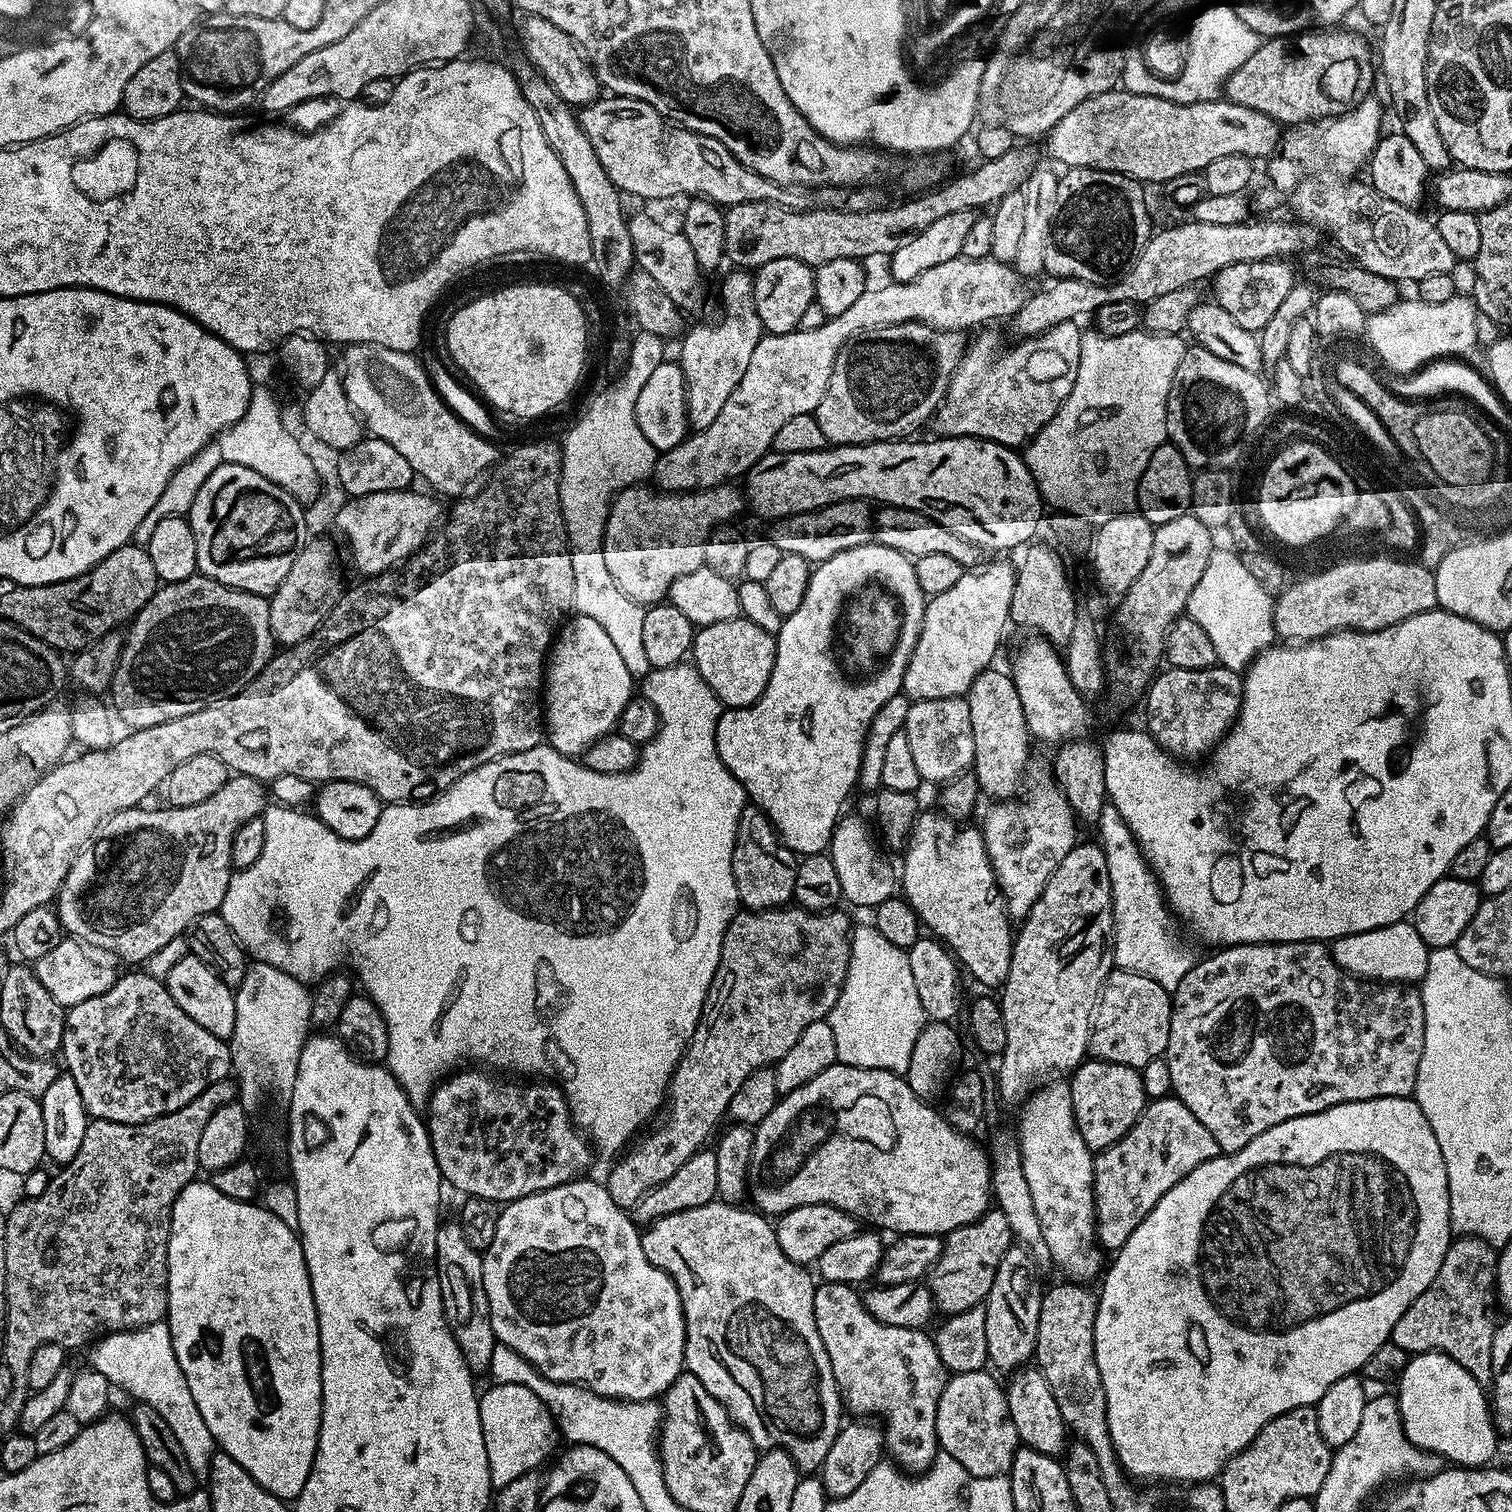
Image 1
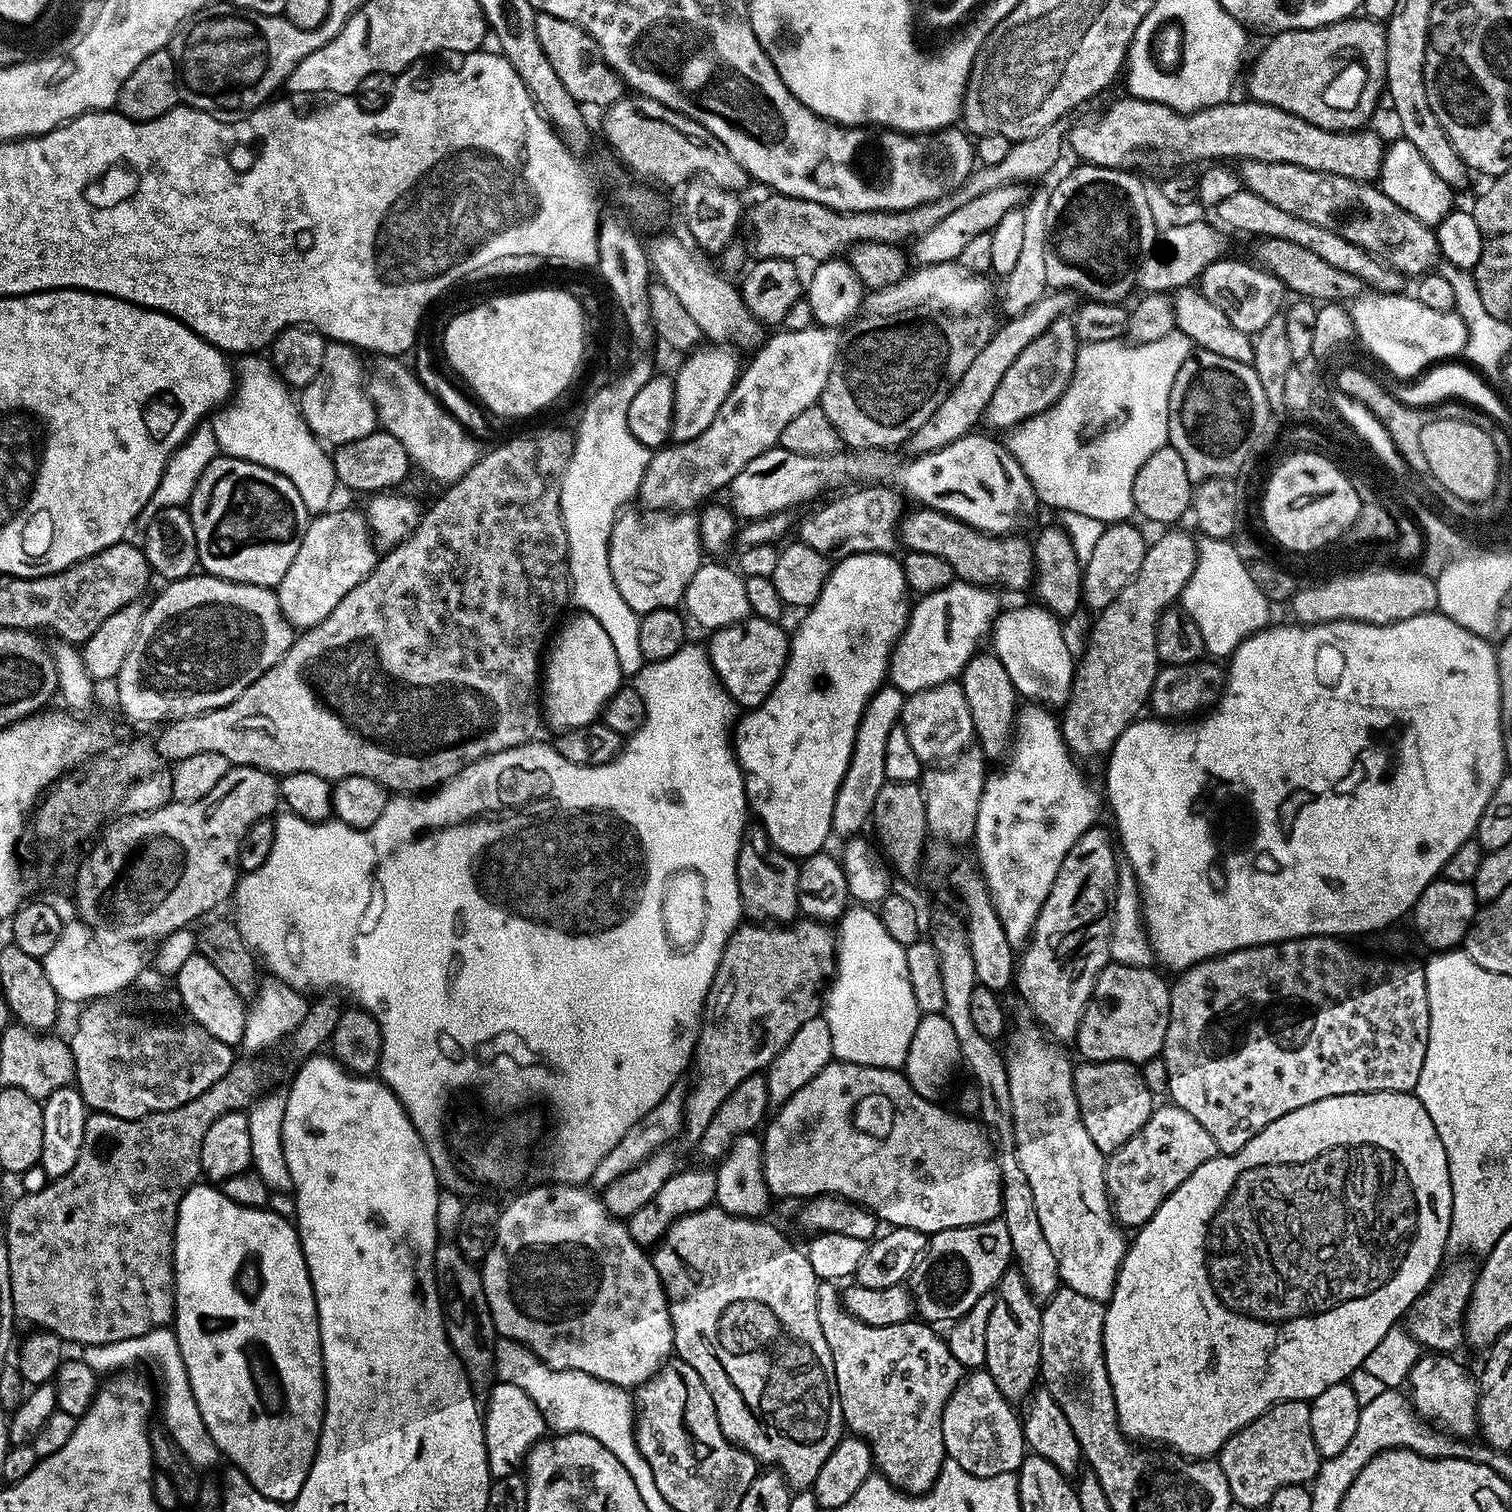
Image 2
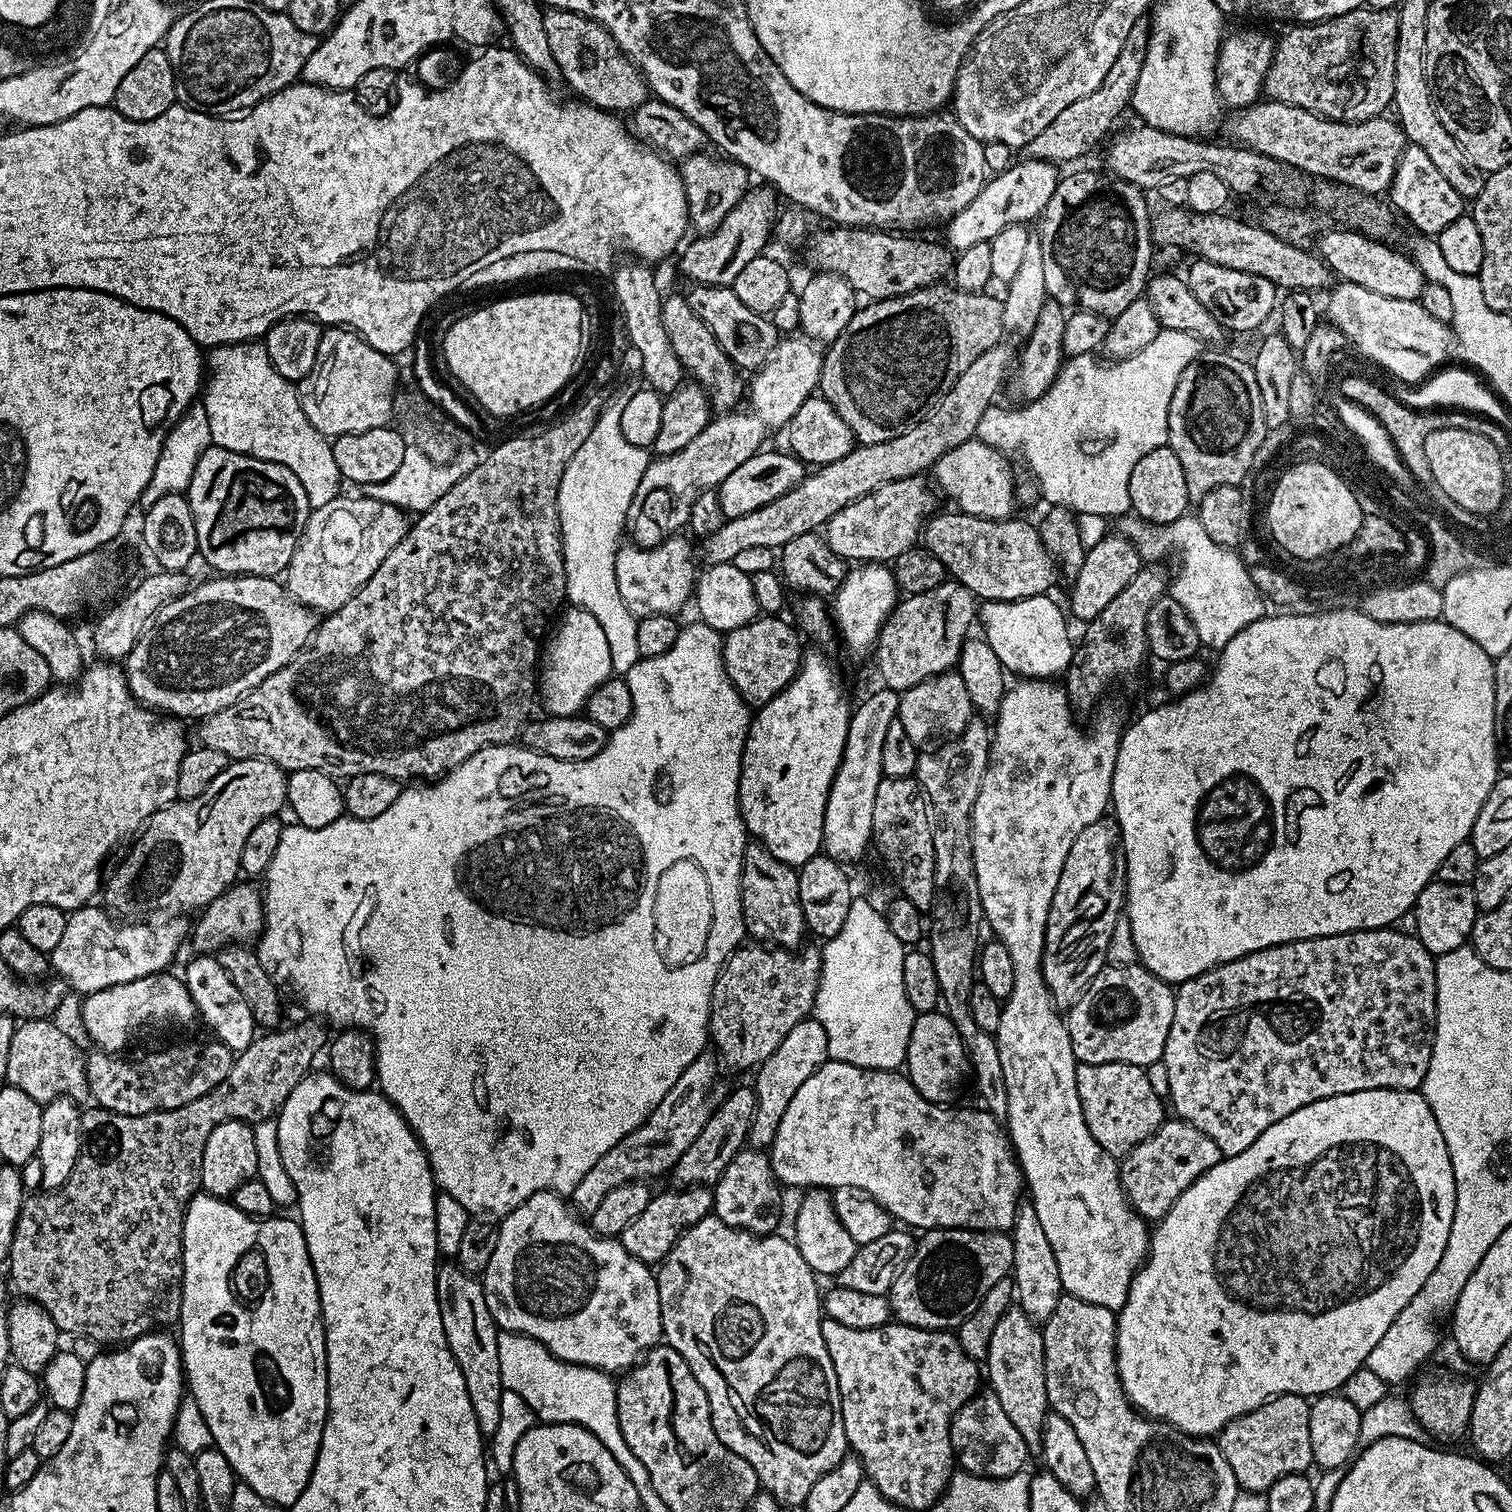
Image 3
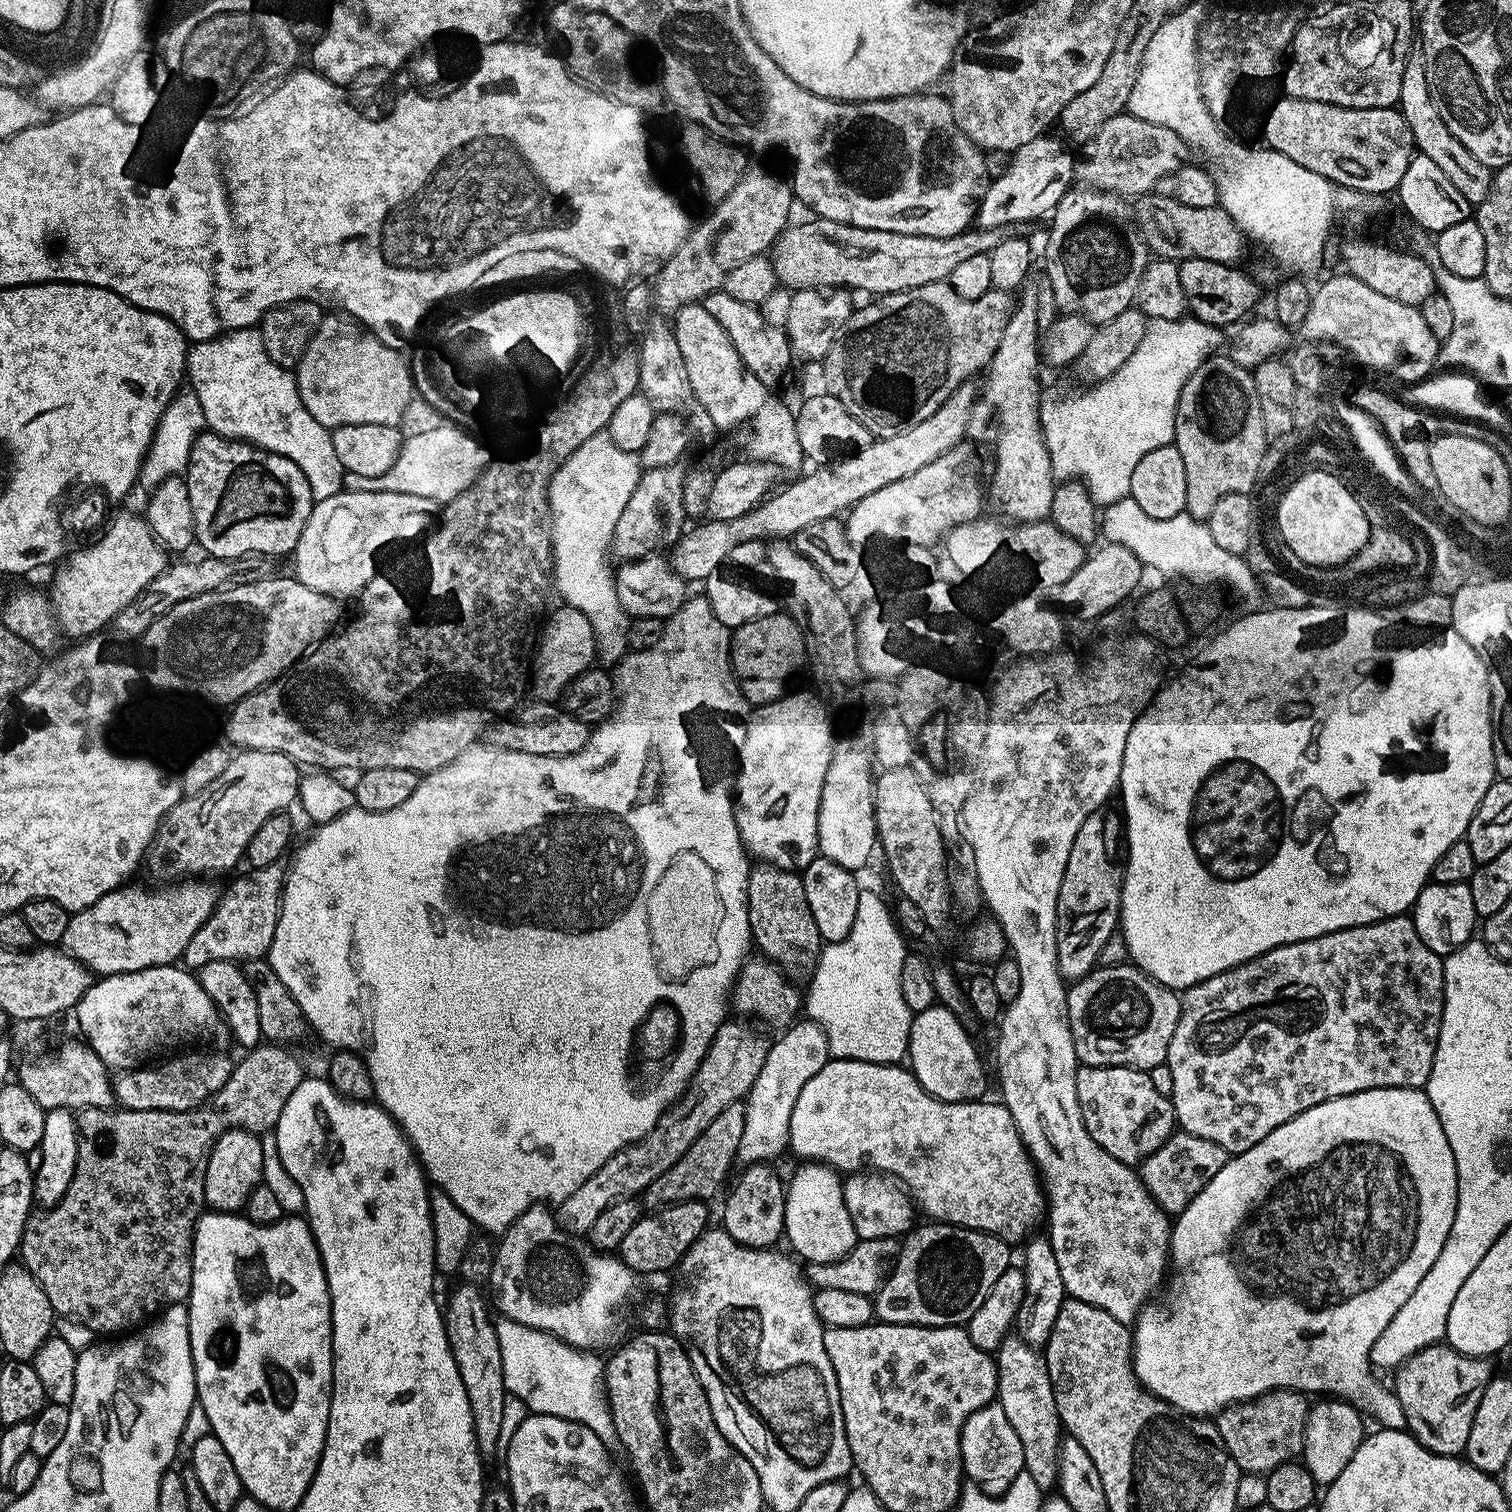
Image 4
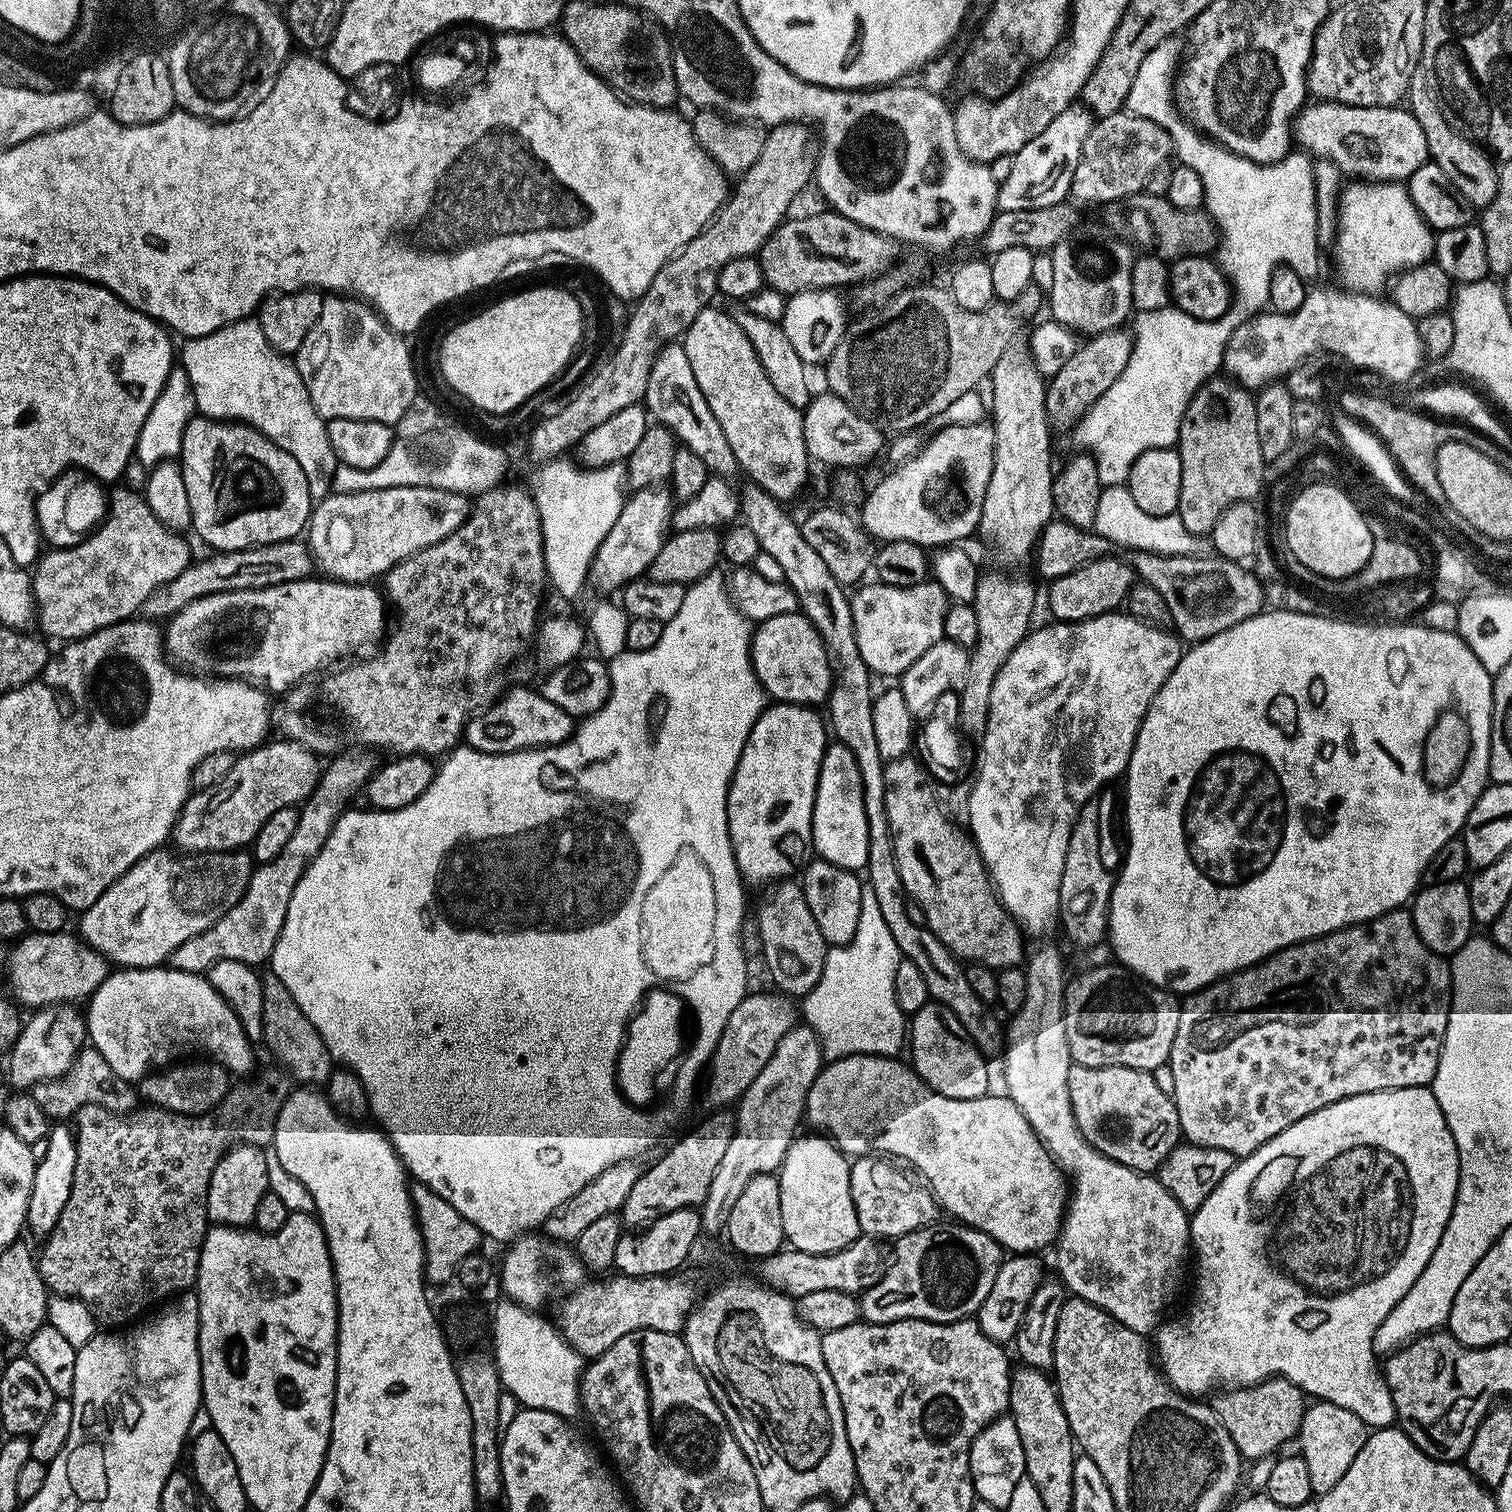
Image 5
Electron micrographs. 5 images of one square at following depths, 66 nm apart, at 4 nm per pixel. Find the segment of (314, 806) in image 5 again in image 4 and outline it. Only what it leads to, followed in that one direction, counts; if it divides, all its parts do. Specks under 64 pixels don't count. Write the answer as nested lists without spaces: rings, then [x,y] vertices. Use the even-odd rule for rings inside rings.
[[[278,863],[274,866],[254,868],[245,873],[245,876],[238,877],[228,889],[226,887],[223,889],[220,900],[212,912],[212,917],[201,926],[198,934],[194,934],[194,938],[190,938],[190,942],[186,942],[186,950],[182,957],[183,967],[198,970],[206,966],[206,962],[215,960],[243,962],[267,957],[270,946],[274,942],[274,930],[278,926],[280,917],[280,895],[284,892],[286,868],[283,863]]]

